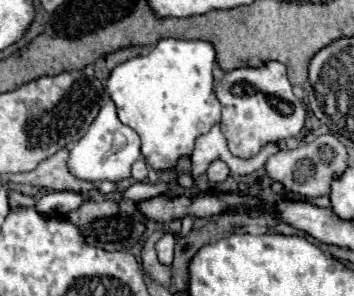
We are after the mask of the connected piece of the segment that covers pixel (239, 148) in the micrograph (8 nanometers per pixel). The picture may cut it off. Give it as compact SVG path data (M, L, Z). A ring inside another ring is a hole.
M266 62L264 66L258 66L258 68L236 68L232 72L226 72L224 78L214 86L214 92L218 102L222 104L222 122L220 122L222 134L228 140L230 152L238 158L252 158L266 144L292 138L304 128L306 110L302 102L294 96L292 84L286 78L286 68L280 62Z

